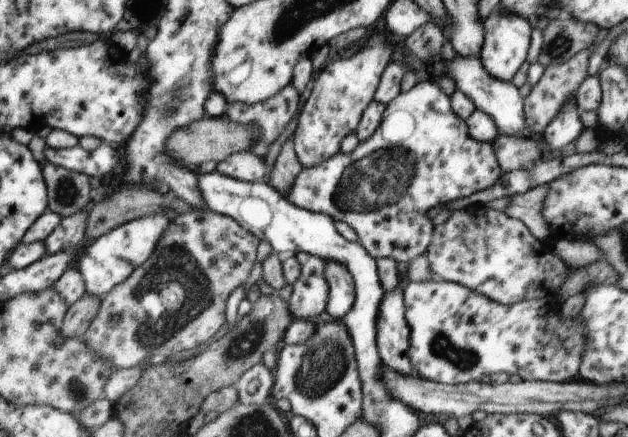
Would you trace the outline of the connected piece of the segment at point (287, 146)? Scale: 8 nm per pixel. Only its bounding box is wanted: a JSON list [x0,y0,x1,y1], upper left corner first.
[269,138,304,199]

